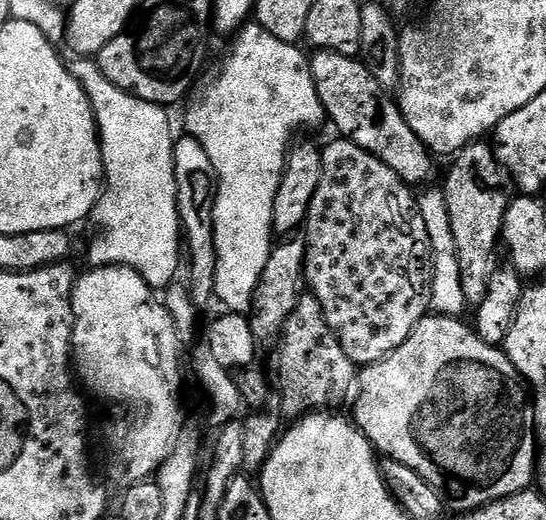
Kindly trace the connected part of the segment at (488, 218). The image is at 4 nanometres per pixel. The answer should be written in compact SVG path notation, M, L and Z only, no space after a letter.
M480 140L469 143L465 149L454 155L451 167L447 170L447 183L441 186L443 195L447 197L449 208L449 224L453 224L453 240L455 241L455 255L459 261L461 272L461 288L465 292L468 307L477 308L487 291L487 285L493 273L491 257L495 254L495 245L500 245L503 236L503 220L507 211L509 194L506 194L509 179L507 171L495 159L494 149L486 146L486 141Z

